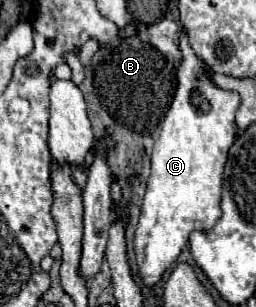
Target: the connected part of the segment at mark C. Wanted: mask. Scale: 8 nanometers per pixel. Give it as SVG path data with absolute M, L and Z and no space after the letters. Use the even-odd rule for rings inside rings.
M181 27L179 31L179 51L181 61L177 65L177 89L175 97L169 105L169 111L165 113L161 135L153 145L151 153L151 175L147 181L147 193L141 207L139 225L135 231L135 253L137 253L137 265L143 275L143 281L147 287L153 287L163 271L175 263L177 255L181 253L183 245L187 243L191 231L201 229L213 229L215 223L221 217L221 183L223 183L223 167L227 161L229 147L235 141L235 113L239 109L239 93L225 91L217 87L211 77L207 77L209 69L207 65L195 55L193 47L189 45L189 35Z

